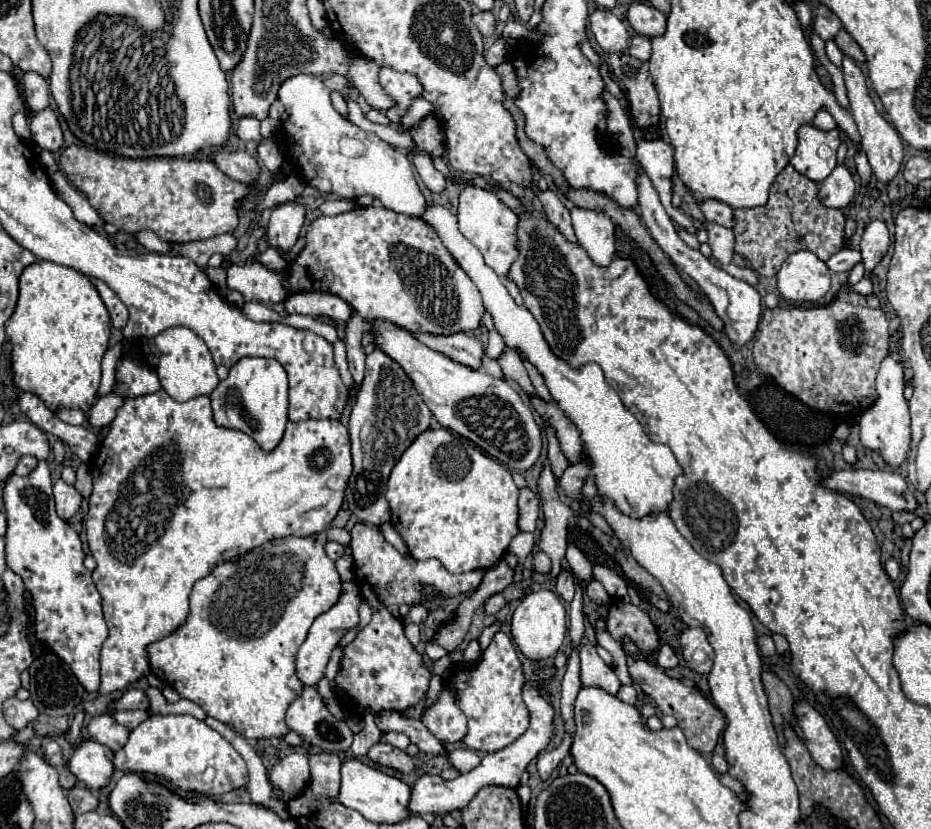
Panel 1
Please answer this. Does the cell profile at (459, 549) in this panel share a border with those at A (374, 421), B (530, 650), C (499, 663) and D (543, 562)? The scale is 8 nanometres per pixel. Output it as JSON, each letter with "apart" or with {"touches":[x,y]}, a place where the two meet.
{"A":{"touches":[392,470]},"B":"apart","C":"apart","D":"apart"}

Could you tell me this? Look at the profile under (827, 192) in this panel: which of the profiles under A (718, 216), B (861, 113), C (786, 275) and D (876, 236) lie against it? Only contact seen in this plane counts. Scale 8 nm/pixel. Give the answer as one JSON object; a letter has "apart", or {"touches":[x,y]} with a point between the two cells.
{"A":"apart","B":"apart","C":"apart","D":"apart"}

